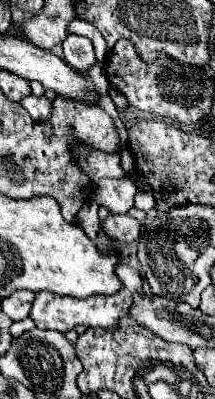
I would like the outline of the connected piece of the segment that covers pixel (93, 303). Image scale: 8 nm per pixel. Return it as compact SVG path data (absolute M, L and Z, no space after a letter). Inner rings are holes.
M119 263L115 269L117 277L121 279L121 291L117 291L115 295L109 297L101 297L101 295L93 295L93 297L65 297L65 295L53 295L49 291L41 291L35 297L35 303L31 307L31 319L35 321L37 327L41 329L55 329L61 333L67 333L69 329L75 329L77 325L85 325L85 327L101 327L101 329L117 329L117 323L123 315L129 315L129 309L133 305L133 293L143 293L143 279L141 273L127 265L127 263Z

